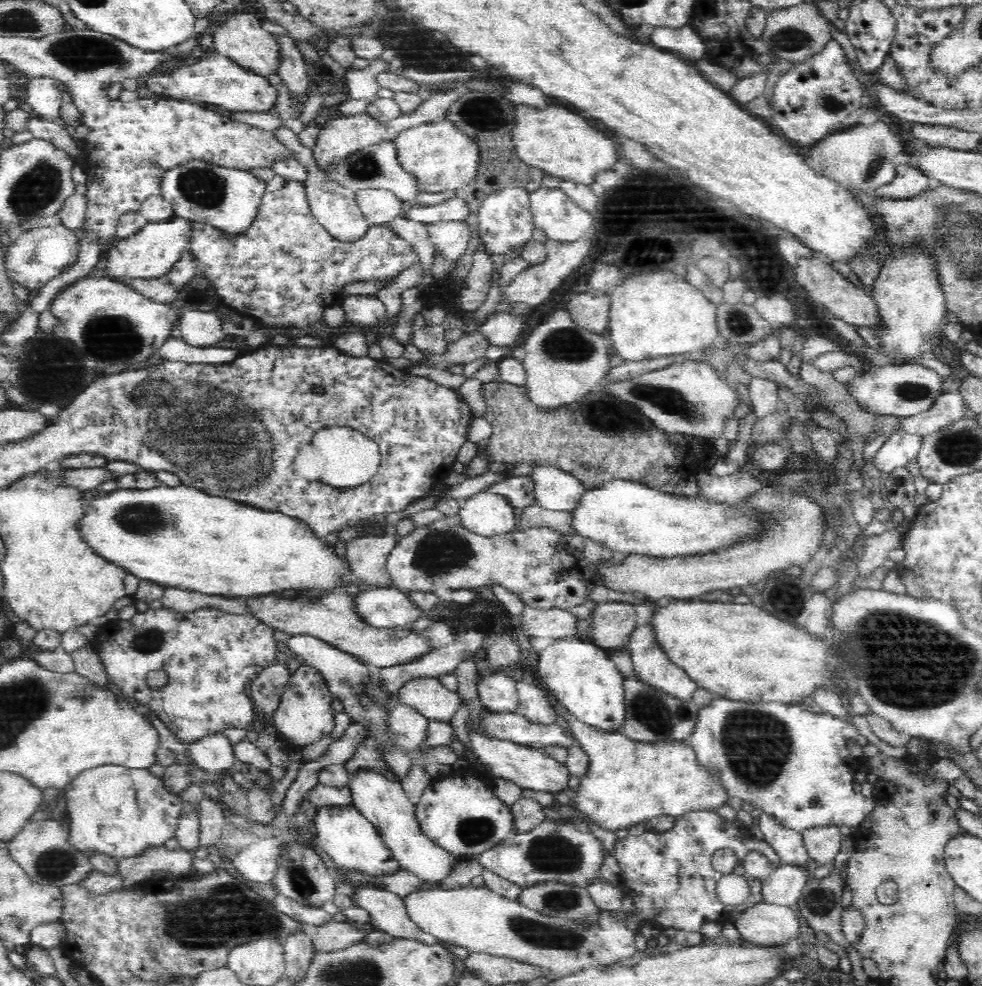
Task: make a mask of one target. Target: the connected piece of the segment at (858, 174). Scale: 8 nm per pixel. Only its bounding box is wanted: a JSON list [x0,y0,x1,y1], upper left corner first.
[811,116,912,192]

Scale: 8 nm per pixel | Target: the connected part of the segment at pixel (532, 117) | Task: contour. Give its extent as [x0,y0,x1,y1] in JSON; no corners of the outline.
[510,106,616,185]

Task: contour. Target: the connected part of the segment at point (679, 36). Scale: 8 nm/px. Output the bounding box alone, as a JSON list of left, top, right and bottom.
[646,28,708,60]

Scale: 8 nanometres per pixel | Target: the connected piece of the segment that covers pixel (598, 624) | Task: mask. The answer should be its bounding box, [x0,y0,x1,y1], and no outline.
[591,601,638,650]

